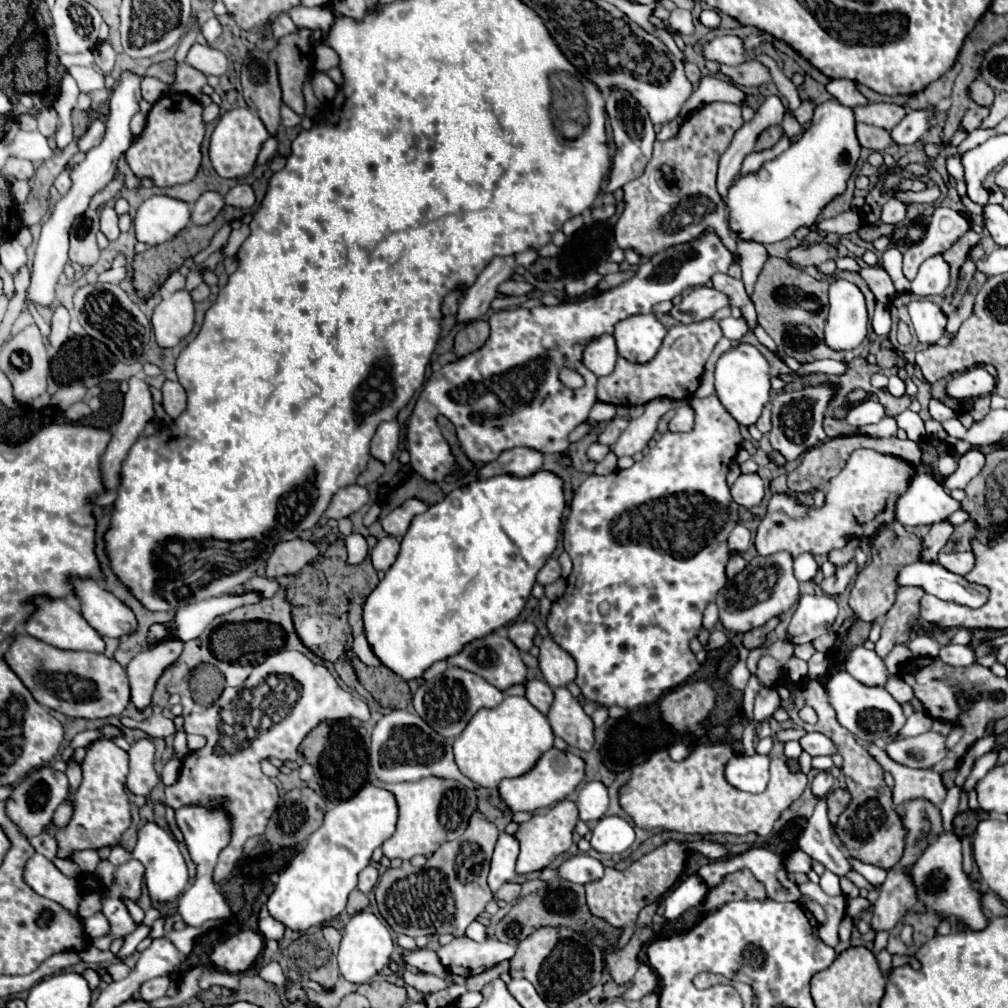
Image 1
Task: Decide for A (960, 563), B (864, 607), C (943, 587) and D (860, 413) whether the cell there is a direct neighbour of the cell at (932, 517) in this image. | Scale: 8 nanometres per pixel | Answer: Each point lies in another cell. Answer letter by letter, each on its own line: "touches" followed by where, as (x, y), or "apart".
A: apart
B: touches (900, 522)
C: apart
D: apart

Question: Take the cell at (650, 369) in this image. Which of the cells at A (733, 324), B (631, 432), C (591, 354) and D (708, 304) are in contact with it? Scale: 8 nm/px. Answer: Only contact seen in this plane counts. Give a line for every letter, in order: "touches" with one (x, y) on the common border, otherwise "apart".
A: touches (720, 328)
B: touches (667, 397)
C: touches (612, 371)
D: touches (694, 321)

